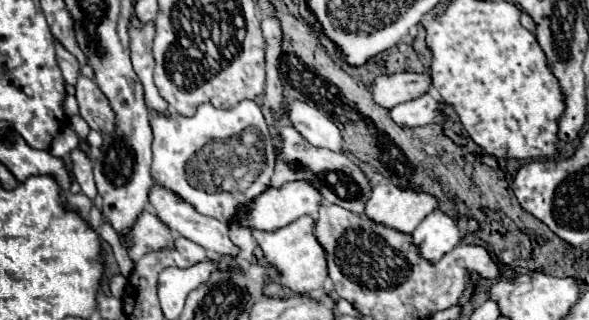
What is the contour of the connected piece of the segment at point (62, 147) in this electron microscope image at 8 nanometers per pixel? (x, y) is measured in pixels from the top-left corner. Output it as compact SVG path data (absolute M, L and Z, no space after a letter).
M66 127L62 133L58 133L58 137L54 137L48 153L54 157L66 157L66 155L70 155L70 151L74 151L78 147L78 143L80 143L78 135L70 127Z

